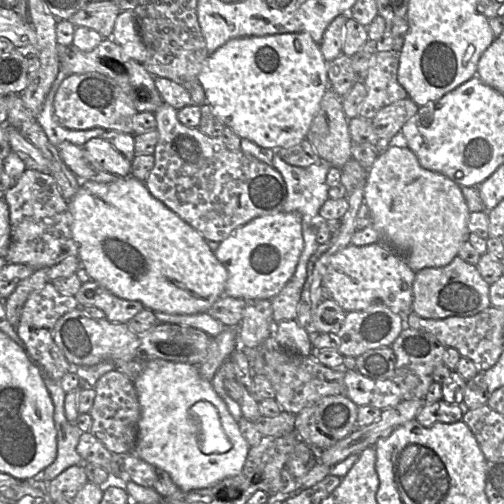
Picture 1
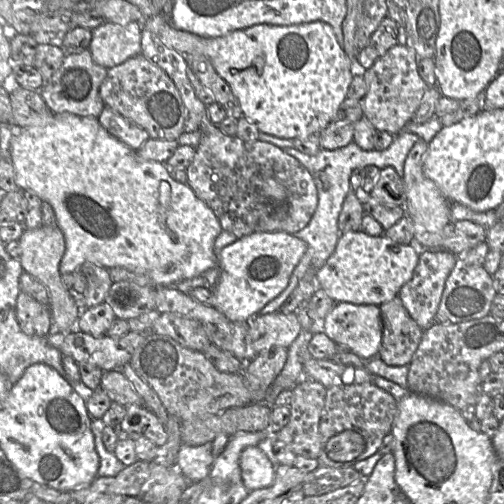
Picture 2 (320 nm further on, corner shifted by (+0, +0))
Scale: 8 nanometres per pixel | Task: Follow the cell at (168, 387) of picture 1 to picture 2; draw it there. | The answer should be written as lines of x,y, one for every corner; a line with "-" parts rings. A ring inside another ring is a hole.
258,446
246,447
240,455
239,464
243,484
249,491
273,484
276,466

